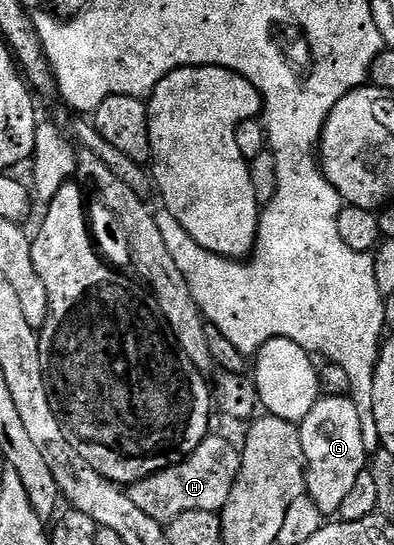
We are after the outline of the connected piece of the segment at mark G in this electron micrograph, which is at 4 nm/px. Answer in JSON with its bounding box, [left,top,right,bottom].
[299,396,368,517]

